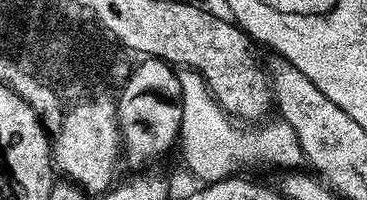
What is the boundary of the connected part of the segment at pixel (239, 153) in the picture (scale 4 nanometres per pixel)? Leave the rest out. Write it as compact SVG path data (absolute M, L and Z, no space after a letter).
M182 70L179 75L181 81L181 108L183 109L183 117L181 118L181 134L179 136L179 148L181 147L181 155L185 158L185 167L197 179L202 179L202 184L217 183L220 179L228 179L236 176L240 167L281 167L280 169L297 169L305 163L305 154L301 151L299 145L299 137L295 137L295 129L291 129L291 125L287 125L280 117L274 118L274 123L270 121L262 122L260 125L235 125L234 120L225 114L225 110L213 99L208 85L205 84L198 71Z

